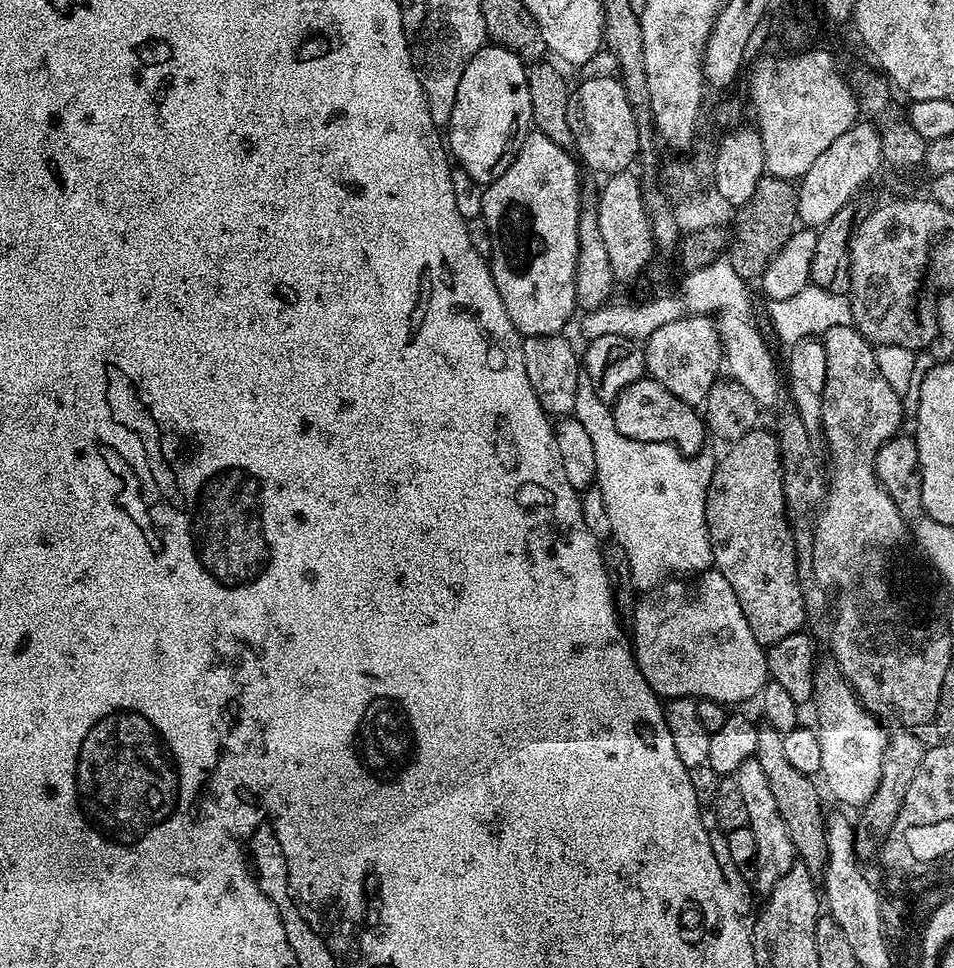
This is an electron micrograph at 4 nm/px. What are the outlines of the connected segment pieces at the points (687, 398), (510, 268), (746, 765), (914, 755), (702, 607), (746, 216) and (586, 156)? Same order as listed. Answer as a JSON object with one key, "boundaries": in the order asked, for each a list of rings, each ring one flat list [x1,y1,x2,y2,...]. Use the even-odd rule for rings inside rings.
{"boundaries":[[[711,315,689,316,661,326,643,341,644,366,647,375,662,382,670,394,693,406,703,405,710,386,722,372,724,347,720,341,717,321]],[[532,130,518,154,513,156,506,174,485,187,480,215,486,226,490,226,492,235,490,267,494,286,498,286,502,306,506,306,506,314,510,314,510,322,514,322,521,337,559,336,565,331,572,311,577,311,578,222,582,207,580,172,581,165,569,149,558,146,558,142,550,142,546,134]],[[754,758,747,760,735,772,734,779,738,782,738,790,742,793,746,805,747,827,754,834,758,845,758,870,754,888,757,893,767,894,778,880,792,869,792,865,797,863,796,847,790,838,790,830,786,830,786,822,782,822,778,801,770,790,770,782,762,770,762,762]],[[904,730,901,736,893,735,889,739,886,750,884,751,884,761,882,762,882,778,878,782,878,786,874,790,874,794,868,800,867,804,863,805,862,811,859,813,860,824,855,829,856,834,856,854,861,861,868,862,868,859,877,855,878,849,882,843,882,834,888,831,890,826,894,826,894,818,898,818,898,810,902,810,902,802,906,798,906,790,910,790,910,782,914,782,914,774,918,774,918,766,922,766,924,761,924,753,926,744,923,744,918,737,915,736,915,731]],[[715,568,708,569,697,575,694,584,686,584,680,578,670,578,656,585,650,591,643,593,636,602,635,612,632,616,632,625,630,627,630,643,632,645,633,656,642,676,646,679,647,685,654,690,656,696,661,699,669,700,674,697,690,697,692,699,704,699,718,701,725,706,731,704,740,704,743,700,755,701,764,690,764,685,768,683,768,657,766,655,765,645,759,644,750,630,750,622,746,622,746,614,742,614,742,606,730,587,730,582]],[[765,176,748,202,735,211,736,224,733,236,730,236,726,257,734,267,734,272,745,282,759,279,772,260,773,254,777,253,796,232,796,193,795,187,789,181]],[[615,76,581,79,579,83,568,93,568,117,575,155,585,169,593,168,603,174,629,171,640,156,640,131,636,109,623,83]]]}

